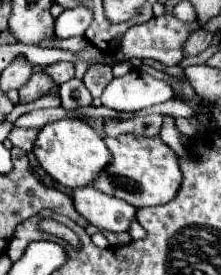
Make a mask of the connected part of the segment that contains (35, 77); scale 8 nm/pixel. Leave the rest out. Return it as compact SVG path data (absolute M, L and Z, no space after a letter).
M34 72L30 80L24 84L24 88L20 88L18 92L20 92L20 102L32 102L36 98L42 98L44 94L58 92L58 86L44 72Z

